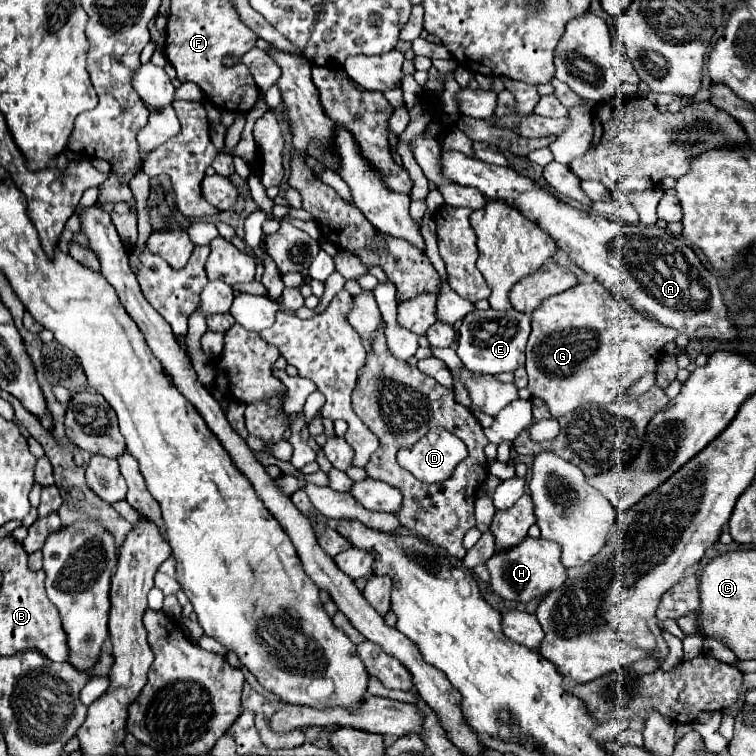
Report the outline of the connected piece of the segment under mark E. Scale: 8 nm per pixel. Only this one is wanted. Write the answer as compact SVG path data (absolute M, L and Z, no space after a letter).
M473 310L465 316L459 328L457 356L471 372L483 374L499 374L499 372L515 372L525 364L525 348L531 332L531 318L517 310Z

